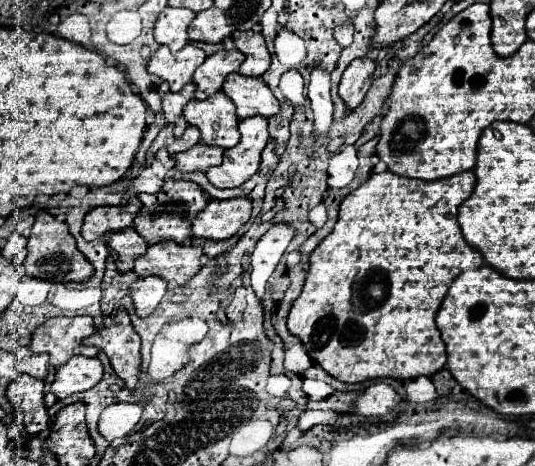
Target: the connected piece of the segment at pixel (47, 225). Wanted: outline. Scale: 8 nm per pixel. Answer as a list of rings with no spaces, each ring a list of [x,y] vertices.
[[[38,211],[36,221],[32,225],[32,235],[28,237],[28,257],[24,261],[24,273],[46,279],[46,281],[84,281],[94,275],[94,267],[88,263],[88,259],[78,251],[76,239],[72,237],[66,221],[58,221],[48,211]]]

